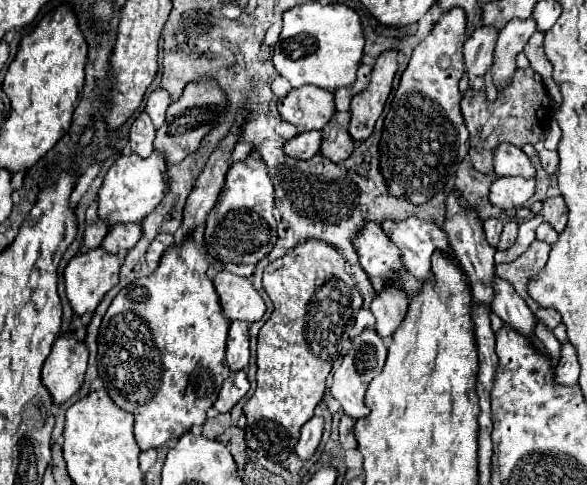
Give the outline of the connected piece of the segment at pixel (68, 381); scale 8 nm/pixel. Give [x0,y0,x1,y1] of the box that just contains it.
[41,333,89,405]

